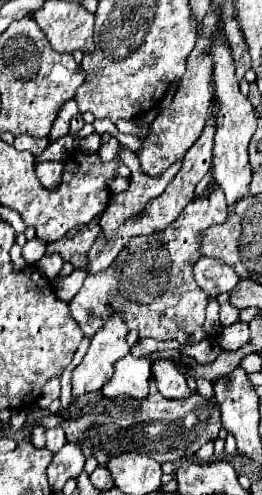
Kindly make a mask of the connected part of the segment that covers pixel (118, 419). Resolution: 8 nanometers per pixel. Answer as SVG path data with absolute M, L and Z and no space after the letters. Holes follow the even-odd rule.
M150 378L148 388L148 396L138 400L140 408L136 410L132 404L128 404L134 398L116 396L110 398L110 408L104 408L104 412L86 414L84 418L70 422L70 426L66 428L68 442L80 442L86 458L94 456L98 460L98 466L106 466L108 458L114 458L114 454L124 454L132 450L136 450L136 454L148 454L148 458L156 458L160 464L180 462L184 458L192 458L202 444L218 438L222 426L220 410L214 398L206 400L200 394L194 394L188 400L166 400L156 390L156 378ZM114 408L122 408L122 412L112 414L110 410Z

